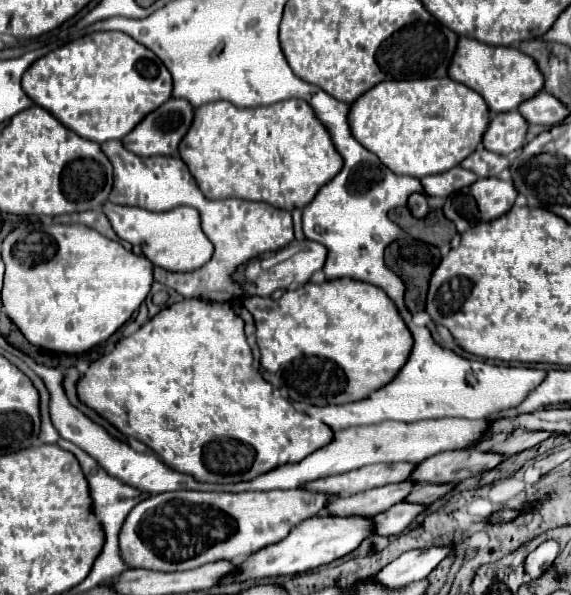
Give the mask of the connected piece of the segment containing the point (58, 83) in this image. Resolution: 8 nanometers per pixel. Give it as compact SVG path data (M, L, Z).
M95 32L39 58L21 82L25 94L75 134L95 140L123 140L147 114L171 98L173 80L163 62L123 32Z

